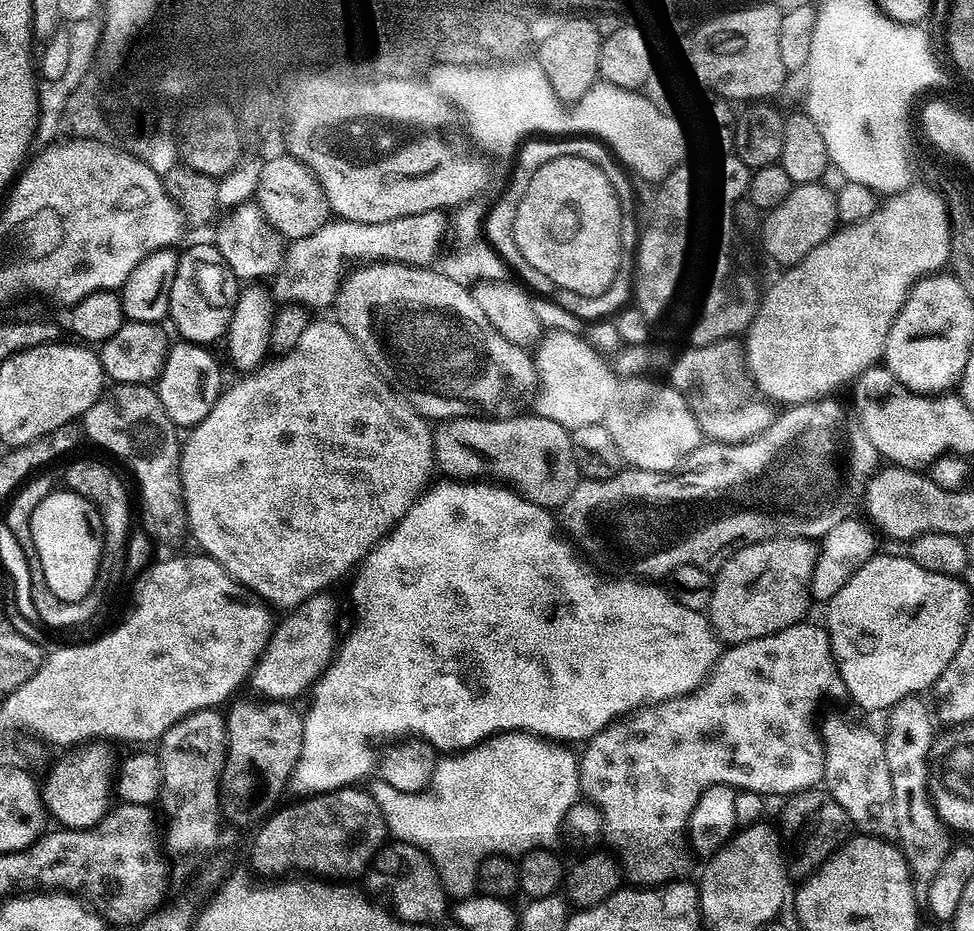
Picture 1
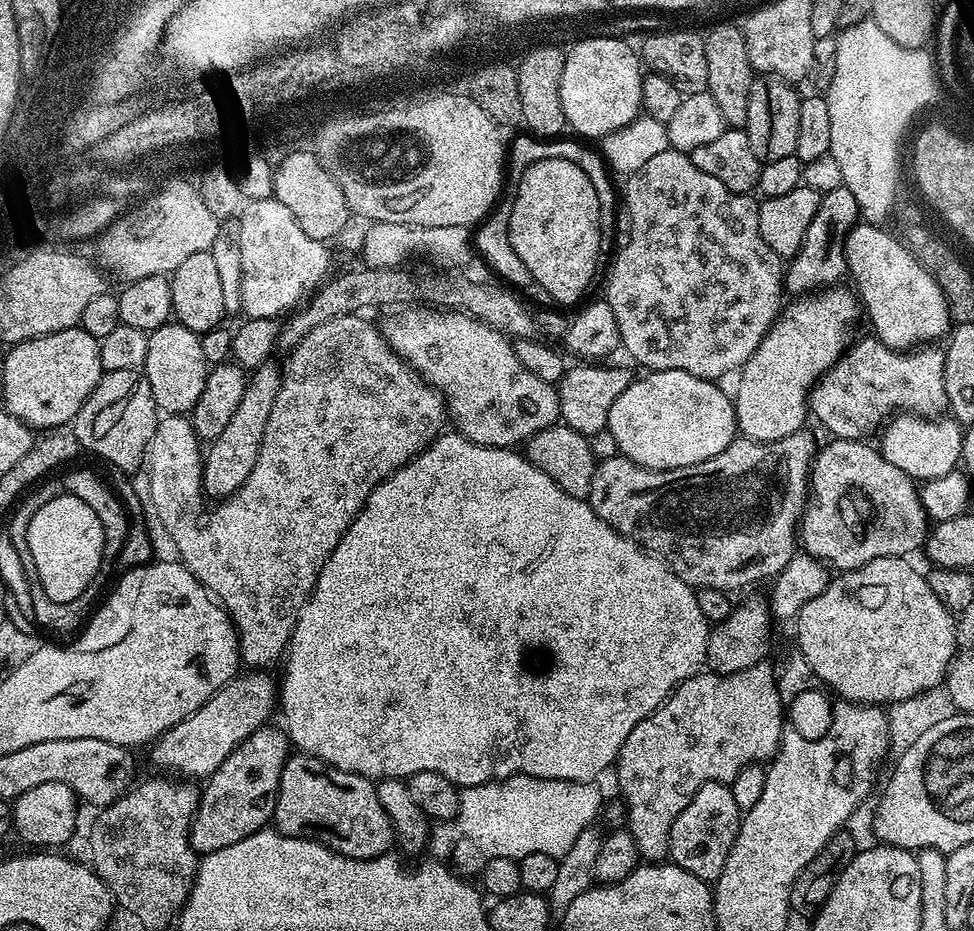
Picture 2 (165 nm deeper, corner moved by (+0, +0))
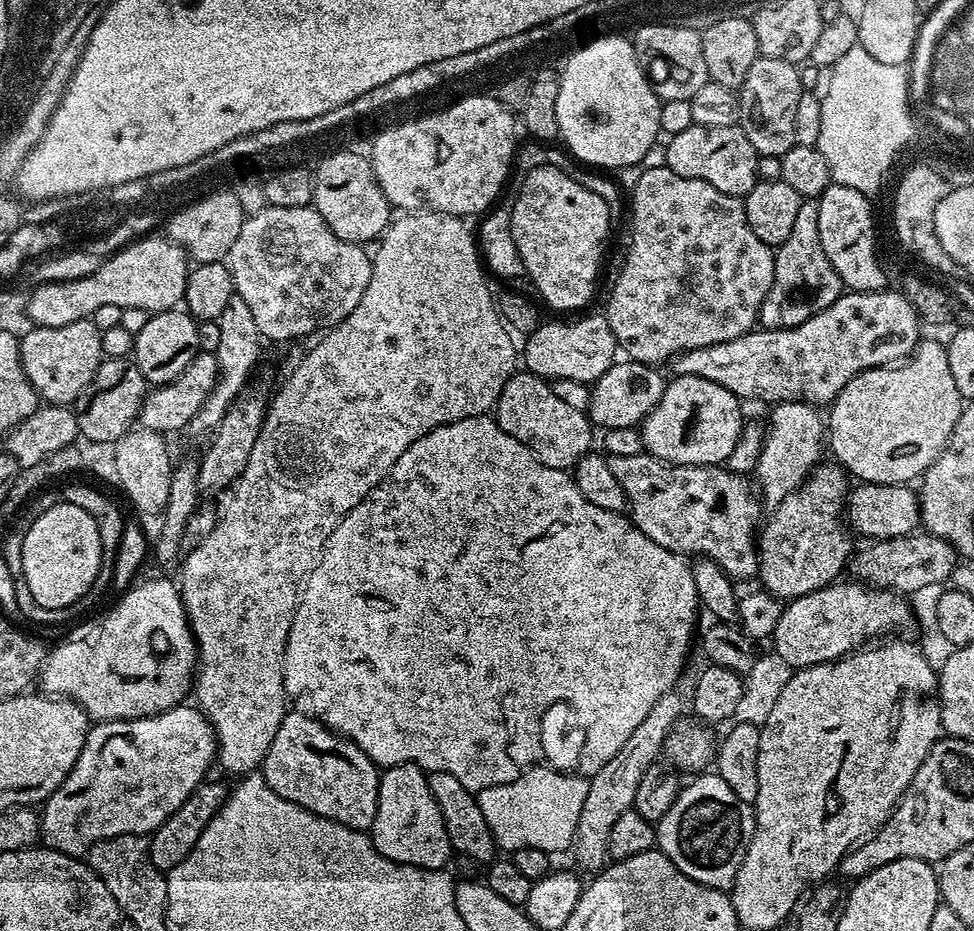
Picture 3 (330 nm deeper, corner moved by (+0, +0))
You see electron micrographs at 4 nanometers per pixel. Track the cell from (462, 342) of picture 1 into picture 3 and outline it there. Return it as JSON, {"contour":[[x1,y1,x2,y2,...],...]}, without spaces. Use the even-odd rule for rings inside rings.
{"contour":[[518,370,508,379,496,403,494,419,497,424,502,426,502,430,506,434,518,438,518,442,522,442,531,452,536,453,537,460,551,468,575,469,576,463,593,447,592,432,594,433,594,425,587,415,583,411,566,406,554,394,547,379,536,376,527,370]]}

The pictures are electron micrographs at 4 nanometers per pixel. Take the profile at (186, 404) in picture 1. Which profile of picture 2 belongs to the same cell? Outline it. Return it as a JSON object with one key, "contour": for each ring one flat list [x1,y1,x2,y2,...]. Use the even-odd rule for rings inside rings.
{"contour":[[169,322,156,328,148,337,148,353,142,369,144,379,150,382,150,390,156,399,157,409,164,414,188,414,198,402,202,390,208,381,210,366,206,358,202,358,202,342,197,333,178,322]]}

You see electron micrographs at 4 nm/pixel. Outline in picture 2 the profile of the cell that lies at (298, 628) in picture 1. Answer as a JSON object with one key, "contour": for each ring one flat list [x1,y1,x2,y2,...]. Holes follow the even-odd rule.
{"contour":[[264,670,246,672,219,688,206,703,194,710,194,714,190,714,190,718,178,722,154,741,150,751,158,767,180,778,210,777,243,740,271,721,268,719,272,711,278,708,277,681,272,681]]}

